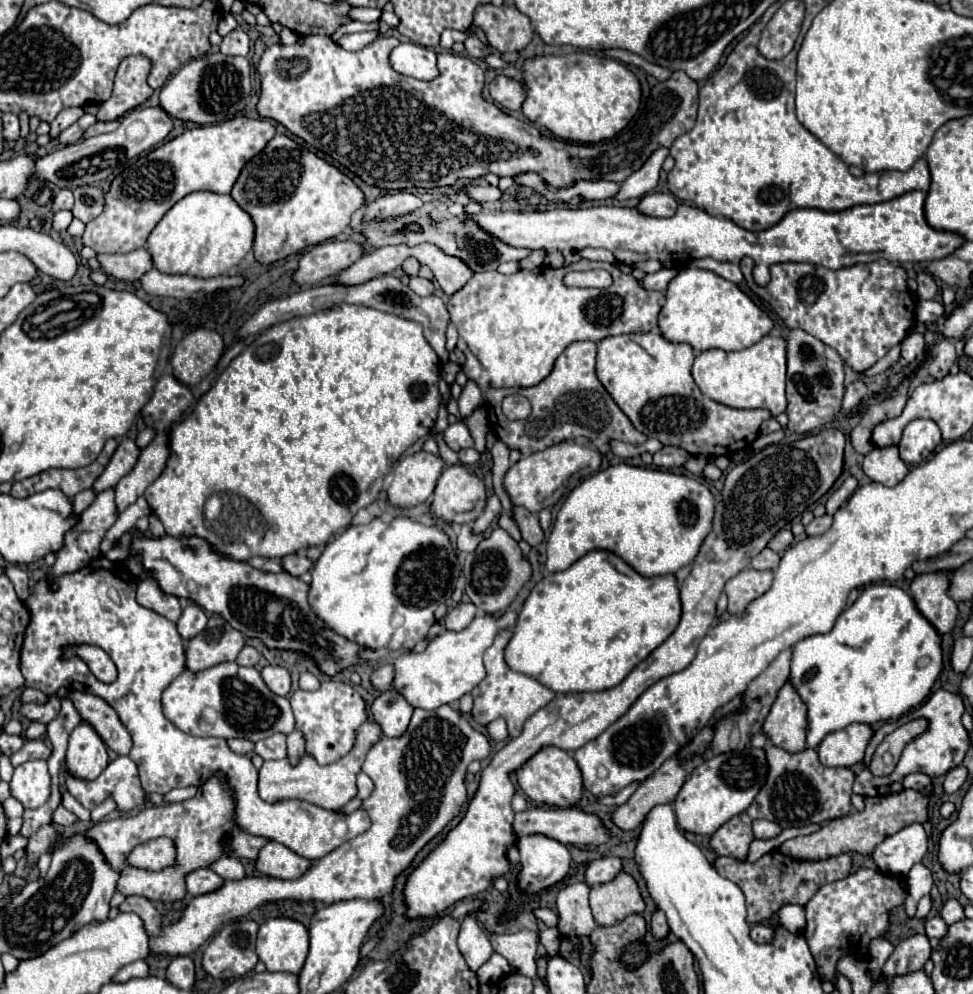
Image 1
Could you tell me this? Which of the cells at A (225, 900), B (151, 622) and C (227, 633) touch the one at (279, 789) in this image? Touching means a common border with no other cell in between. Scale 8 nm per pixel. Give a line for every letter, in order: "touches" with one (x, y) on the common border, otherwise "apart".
A: touches (368, 751)
B: touches (289, 798)
C: apart

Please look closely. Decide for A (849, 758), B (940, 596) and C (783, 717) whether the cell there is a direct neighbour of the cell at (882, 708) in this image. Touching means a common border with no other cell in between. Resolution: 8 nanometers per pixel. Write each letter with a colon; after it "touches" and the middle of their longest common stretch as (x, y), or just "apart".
A: touches (844, 728)
B: touches (923, 613)
C: touches (807, 709)

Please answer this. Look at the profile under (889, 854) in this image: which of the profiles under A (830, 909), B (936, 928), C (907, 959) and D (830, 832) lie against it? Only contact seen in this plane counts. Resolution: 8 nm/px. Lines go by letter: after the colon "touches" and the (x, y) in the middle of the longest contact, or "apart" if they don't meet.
A: touches (889, 874)
B: apart
C: apart
D: touches (895, 833)

